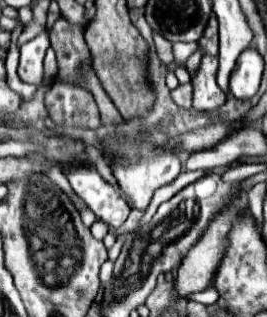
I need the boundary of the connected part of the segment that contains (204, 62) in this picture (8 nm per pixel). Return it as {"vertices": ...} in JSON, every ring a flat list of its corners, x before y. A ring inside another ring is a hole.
{"vertices":[[203,55,197,73,191,77,191,83,195,89,193,107,197,111,213,111,227,101,225,93,221,93,221,89,217,87,215,73,217,73,217,57]]}

